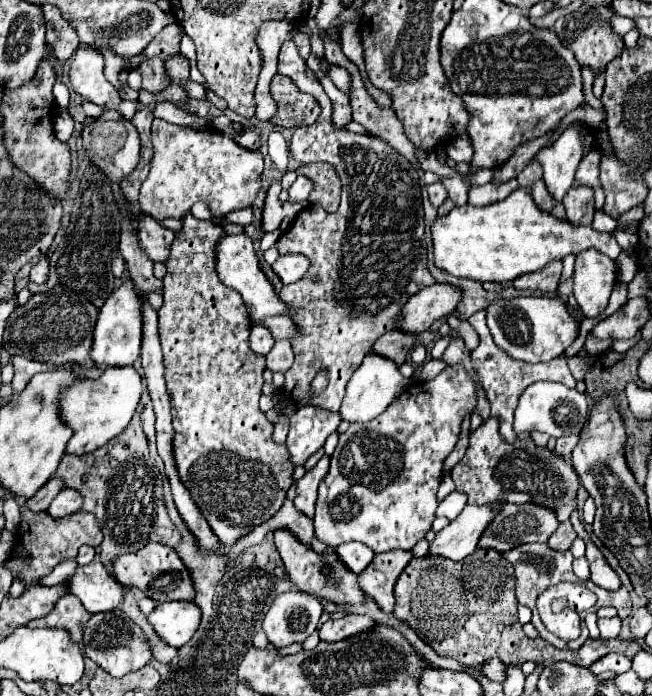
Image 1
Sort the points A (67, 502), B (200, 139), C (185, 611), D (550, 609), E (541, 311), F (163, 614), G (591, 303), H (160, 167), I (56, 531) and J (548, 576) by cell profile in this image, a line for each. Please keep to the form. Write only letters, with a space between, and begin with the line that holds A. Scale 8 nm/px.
A
B H
C F
D
E
G
I
J

